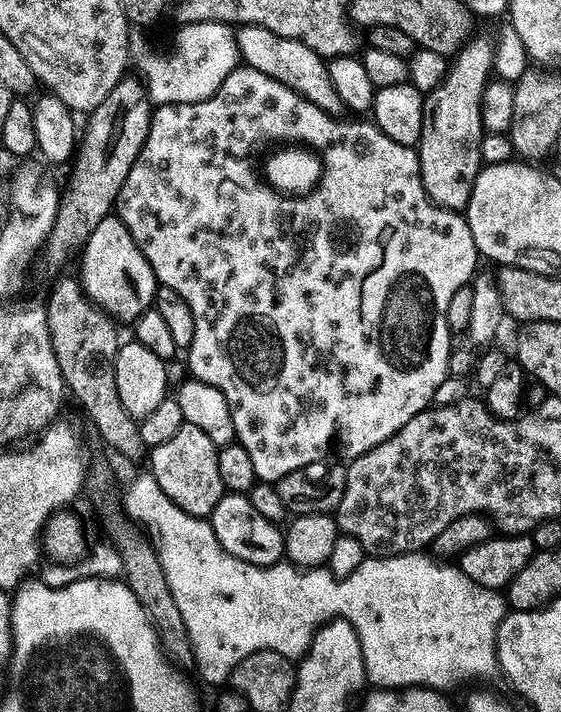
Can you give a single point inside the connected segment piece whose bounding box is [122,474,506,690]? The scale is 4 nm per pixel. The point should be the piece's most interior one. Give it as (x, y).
(420, 622)

